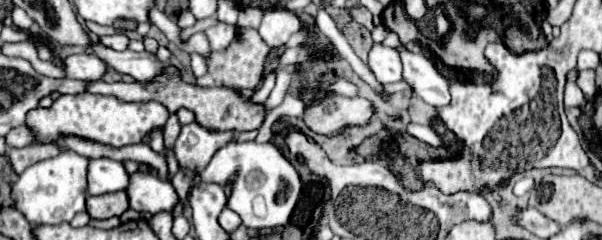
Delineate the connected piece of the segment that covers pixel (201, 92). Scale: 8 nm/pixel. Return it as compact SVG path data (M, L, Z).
M172 64L164 66L162 74L158 74L150 82L112 82L112 84L108 84L104 80L96 80L88 88L88 92L116 96L124 102L156 100L156 102L164 104L168 108L168 112L176 112L178 108L186 106L188 110L192 110L196 114L196 122L200 126L204 126L206 130L214 130L214 132L220 132L220 130L236 130L236 132L254 130L254 128L260 128L260 124L264 120L264 108L250 104L246 98L238 96L234 92L234 88L200 88L200 86L194 86L194 84L186 84L182 80L182 72Z

